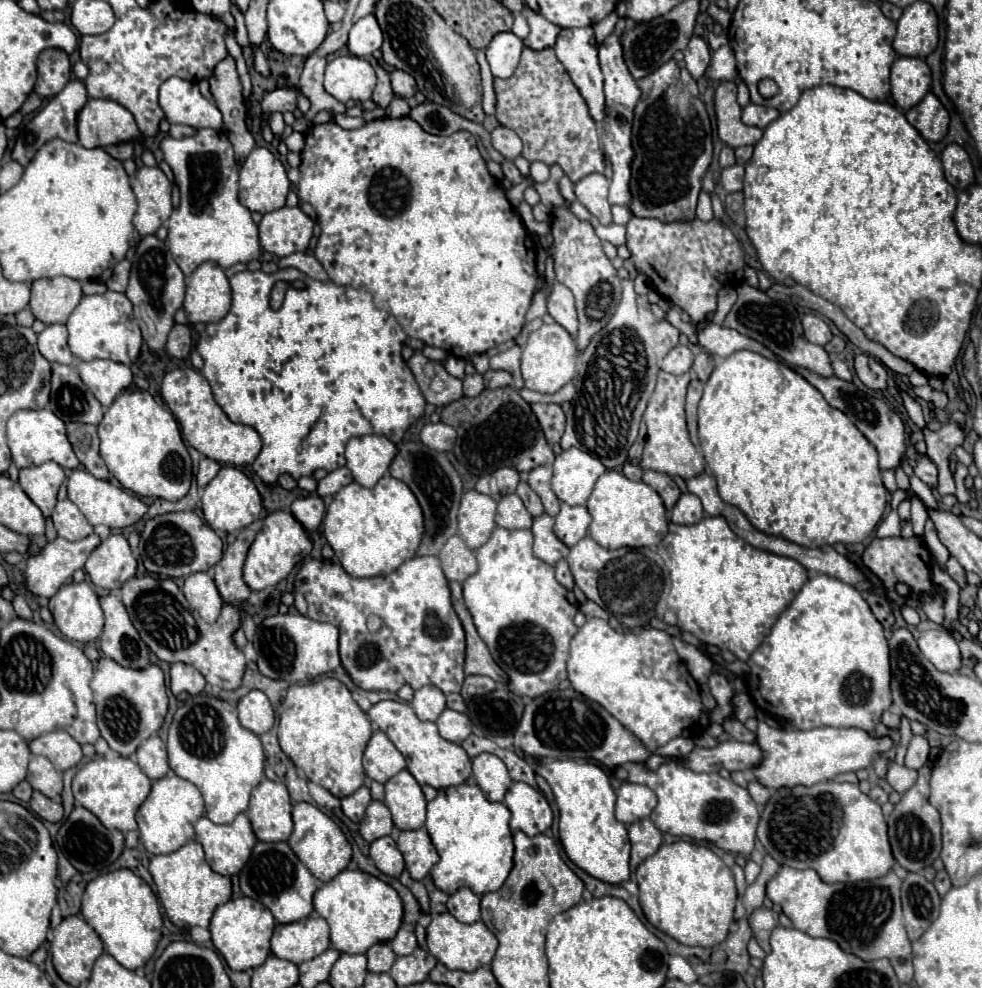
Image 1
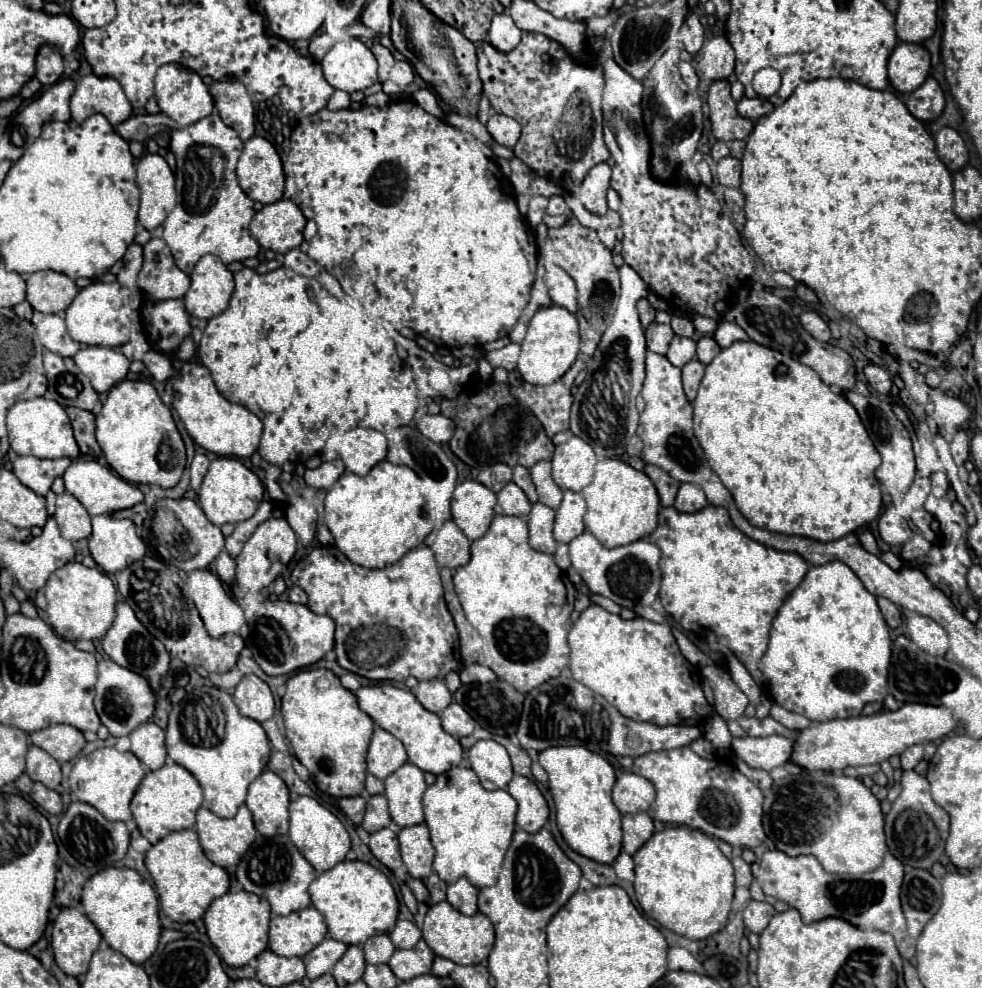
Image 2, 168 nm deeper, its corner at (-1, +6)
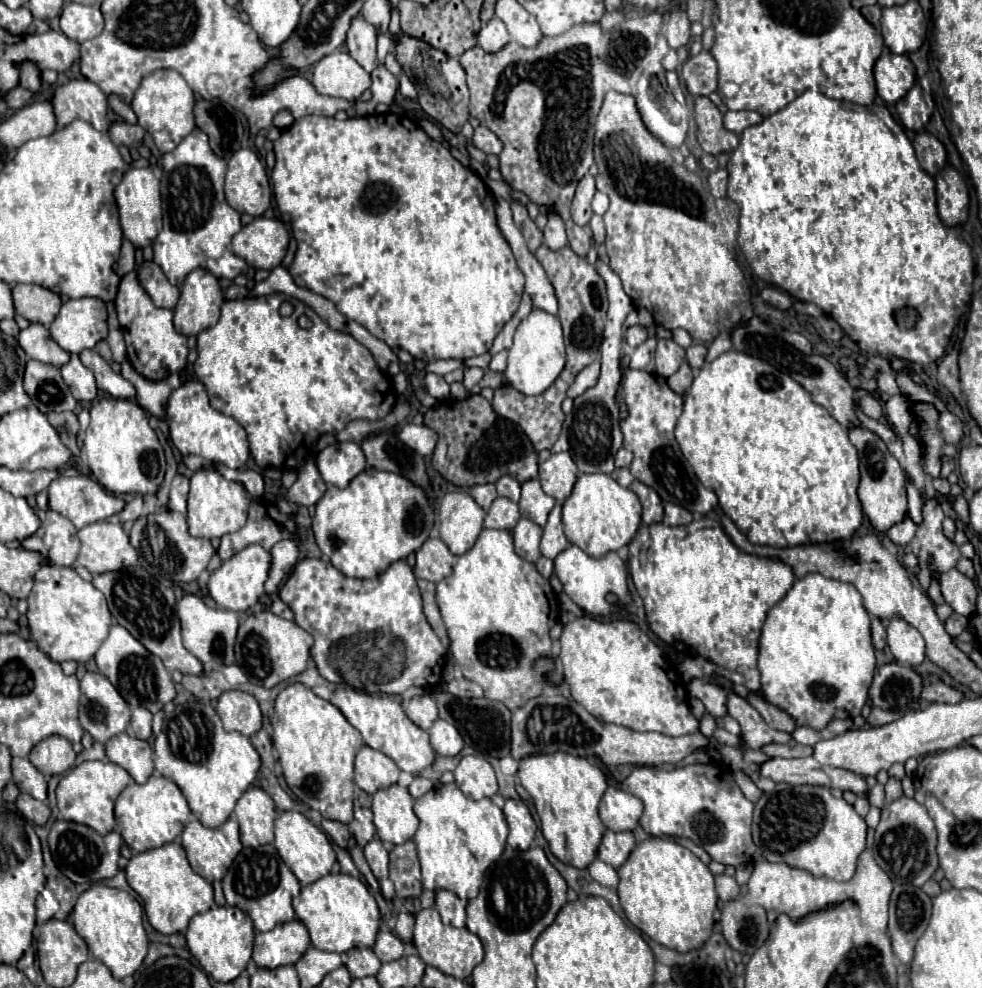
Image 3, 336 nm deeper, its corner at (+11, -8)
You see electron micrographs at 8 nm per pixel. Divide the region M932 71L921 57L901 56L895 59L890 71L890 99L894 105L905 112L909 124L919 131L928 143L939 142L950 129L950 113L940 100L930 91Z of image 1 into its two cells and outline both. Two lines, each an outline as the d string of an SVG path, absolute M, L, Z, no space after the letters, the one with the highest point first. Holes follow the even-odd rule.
M901 56L890 71L890 99L904 112L920 104L930 92L932 71L921 57Z
M930 91L920 104L905 112L909 124L928 143L939 142L950 129L950 113L939 101Z

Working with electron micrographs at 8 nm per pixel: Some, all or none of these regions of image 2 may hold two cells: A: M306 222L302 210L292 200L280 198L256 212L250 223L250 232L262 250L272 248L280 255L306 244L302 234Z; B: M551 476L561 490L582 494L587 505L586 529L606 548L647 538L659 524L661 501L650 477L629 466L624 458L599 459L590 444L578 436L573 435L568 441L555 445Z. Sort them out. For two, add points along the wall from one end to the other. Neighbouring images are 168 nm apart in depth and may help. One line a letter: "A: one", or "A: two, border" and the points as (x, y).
A: one
B: two, border (598, 458), (594, 467), (593, 478), (581, 493)

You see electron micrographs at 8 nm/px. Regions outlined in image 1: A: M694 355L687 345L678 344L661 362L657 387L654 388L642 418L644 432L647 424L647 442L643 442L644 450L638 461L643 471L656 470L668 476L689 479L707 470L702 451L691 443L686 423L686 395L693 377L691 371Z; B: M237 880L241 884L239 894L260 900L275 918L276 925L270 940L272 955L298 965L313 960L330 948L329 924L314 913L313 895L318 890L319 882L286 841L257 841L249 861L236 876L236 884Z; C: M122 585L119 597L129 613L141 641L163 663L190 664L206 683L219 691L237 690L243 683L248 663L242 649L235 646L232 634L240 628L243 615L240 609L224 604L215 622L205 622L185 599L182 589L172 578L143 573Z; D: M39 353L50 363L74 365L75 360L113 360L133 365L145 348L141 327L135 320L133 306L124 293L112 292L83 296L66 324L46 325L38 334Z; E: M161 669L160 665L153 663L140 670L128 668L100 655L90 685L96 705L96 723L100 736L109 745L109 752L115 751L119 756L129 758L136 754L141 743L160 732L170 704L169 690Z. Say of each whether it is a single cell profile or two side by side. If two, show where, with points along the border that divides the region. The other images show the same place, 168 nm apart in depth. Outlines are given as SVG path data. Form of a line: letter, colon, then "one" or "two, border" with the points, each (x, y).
A: two, border (660, 371), (663, 370), (673, 374), (690, 373)
B: two, border (313, 913), (289, 923), (276, 923)
C: one
D: two, border (66, 324), (67, 345), (75, 359)
E: one

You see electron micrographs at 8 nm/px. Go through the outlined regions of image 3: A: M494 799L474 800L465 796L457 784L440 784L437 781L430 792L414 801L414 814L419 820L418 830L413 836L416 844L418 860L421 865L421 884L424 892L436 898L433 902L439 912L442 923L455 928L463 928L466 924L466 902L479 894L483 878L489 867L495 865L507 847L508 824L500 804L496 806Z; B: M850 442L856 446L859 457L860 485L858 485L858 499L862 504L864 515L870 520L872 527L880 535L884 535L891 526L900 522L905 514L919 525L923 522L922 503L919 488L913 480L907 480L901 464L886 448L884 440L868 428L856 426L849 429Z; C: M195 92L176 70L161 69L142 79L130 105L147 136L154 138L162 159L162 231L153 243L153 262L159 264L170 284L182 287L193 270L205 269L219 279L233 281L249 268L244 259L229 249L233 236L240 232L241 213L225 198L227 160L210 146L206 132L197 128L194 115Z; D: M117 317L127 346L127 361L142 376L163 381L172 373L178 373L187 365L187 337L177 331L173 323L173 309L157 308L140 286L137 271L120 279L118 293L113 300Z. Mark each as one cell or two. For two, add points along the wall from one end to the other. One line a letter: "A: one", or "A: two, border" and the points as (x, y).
A: two, border (433, 895), (439, 889), (448, 889), (465, 902)
B: two, border (908, 480), (905, 486), (907, 513)
C: two, border (196, 128), (171, 150), (160, 156)
D: one

